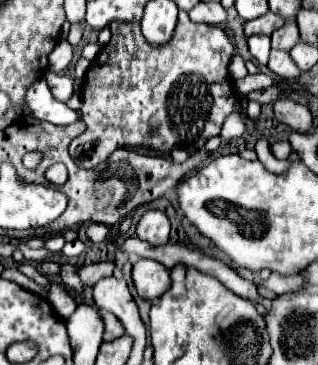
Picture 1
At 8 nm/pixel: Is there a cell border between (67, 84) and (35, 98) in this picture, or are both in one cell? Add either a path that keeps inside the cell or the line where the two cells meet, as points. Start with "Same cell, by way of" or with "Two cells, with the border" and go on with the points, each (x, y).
Two cells, with the border (43, 78), (48, 82), (48, 87), (50, 88), (52, 95), (58, 101), (61, 101), (62, 103), (67, 103)

